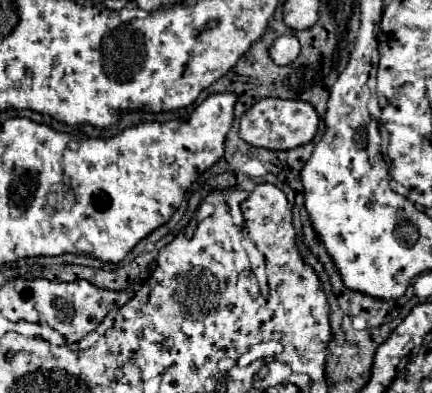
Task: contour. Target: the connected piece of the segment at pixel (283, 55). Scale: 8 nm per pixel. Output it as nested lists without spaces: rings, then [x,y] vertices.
[[[286,34],[286,36],[276,38],[268,52],[270,52],[270,58],[272,58],[274,64],[278,64],[278,66],[286,66],[286,64],[294,62],[294,58],[298,56],[298,52],[300,52],[300,44],[298,44],[298,40],[296,40],[294,34]]]

